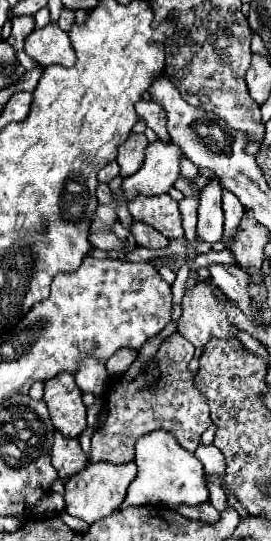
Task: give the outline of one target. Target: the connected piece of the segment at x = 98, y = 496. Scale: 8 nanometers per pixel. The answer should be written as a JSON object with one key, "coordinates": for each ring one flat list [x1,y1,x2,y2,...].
{"coordinates":[[89,463,83,471,71,475,65,483,65,513,87,521,89,525,115,513,119,505,125,499,125,491,129,483,137,475,135,463,123,463,123,465,111,465,111,463]]}

